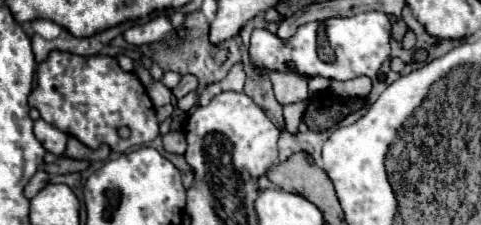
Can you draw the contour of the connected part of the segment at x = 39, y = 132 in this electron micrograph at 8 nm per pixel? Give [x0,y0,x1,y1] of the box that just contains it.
[35,118,67,152]

